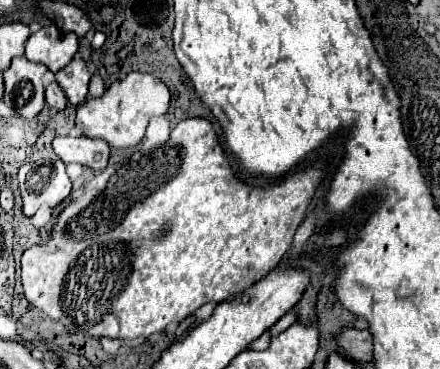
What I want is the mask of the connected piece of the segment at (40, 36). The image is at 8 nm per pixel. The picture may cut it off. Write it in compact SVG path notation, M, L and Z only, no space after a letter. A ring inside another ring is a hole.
M56 25L42 27L32 33L26 41L26 57L34 63L46 65L52 73L70 63L72 55L78 51L78 37L66 33Z

